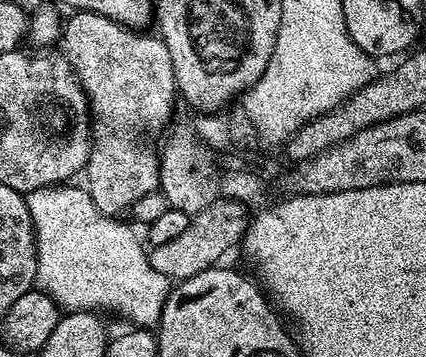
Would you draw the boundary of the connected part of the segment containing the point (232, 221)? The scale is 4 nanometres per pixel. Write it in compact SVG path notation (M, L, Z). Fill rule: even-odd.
M224 200L217 202L214 206L209 206L206 210L201 210L191 218L189 229L185 230L175 240L171 240L162 246L153 246L149 255L149 263L154 270L158 270L166 279L184 280L193 274L198 274L201 270L212 267L237 241L241 234L246 233L247 220L245 222L246 207L239 201Z

